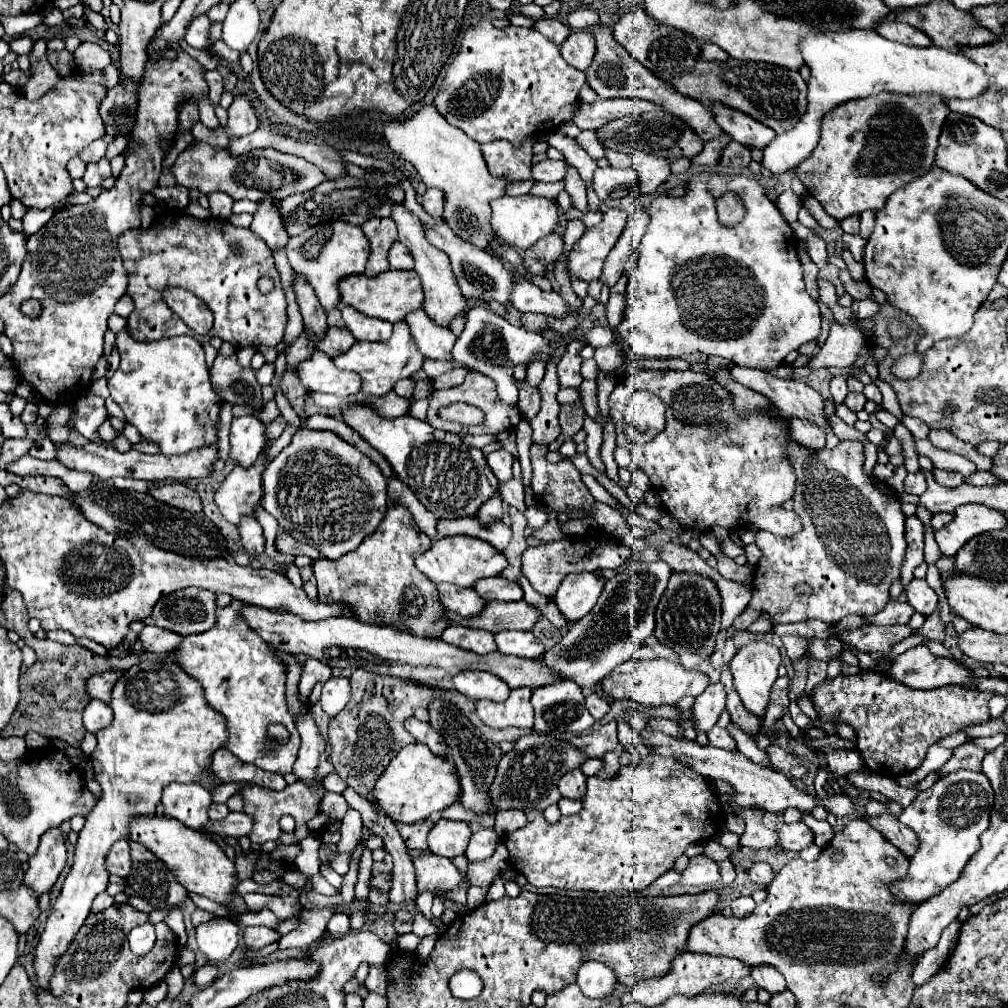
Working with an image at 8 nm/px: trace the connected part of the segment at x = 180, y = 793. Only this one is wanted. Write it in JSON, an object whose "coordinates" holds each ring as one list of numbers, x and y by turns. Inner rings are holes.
{"coordinates":[[168,784,162,804,166,818,174,818,192,830,204,830,212,796,200,784]]}

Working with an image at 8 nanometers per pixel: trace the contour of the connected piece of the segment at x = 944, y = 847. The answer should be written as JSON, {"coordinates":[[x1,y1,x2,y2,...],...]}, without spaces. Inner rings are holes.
{"coordinates":[[958,770,942,776,930,790,918,794,902,816,898,816,918,834,920,840,918,852,910,858,908,874,888,886,888,892,898,904,918,906,960,878,964,866,980,848,978,836,988,828,992,804,994,792,988,778,982,772,970,770]]}

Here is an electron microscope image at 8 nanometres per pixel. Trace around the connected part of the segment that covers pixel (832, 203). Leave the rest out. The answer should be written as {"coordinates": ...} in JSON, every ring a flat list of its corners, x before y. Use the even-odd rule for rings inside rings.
{"coordinates":[[880,92,868,98,848,100,846,104,838,104,828,114,824,114,818,146,814,154,810,154,810,158,806,158,796,168,796,176,806,186,808,194,814,196,838,222,864,210,882,210,892,192,932,168,940,128,946,116,948,104,942,96,904,96,896,92]]}

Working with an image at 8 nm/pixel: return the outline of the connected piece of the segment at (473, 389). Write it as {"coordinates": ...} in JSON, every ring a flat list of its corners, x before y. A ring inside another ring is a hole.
{"coordinates":[[468,372,464,382,460,386,454,386,454,388,446,388,446,390,434,390,430,394,430,408,428,408,428,418,426,422,432,426,432,428,438,428,438,430,444,430,446,432,454,434,500,434,500,432,506,432,506,430,514,430,518,426,518,422,522,420,522,414,518,410,516,404,506,404,498,398,496,390,490,390,490,378,488,376,480,376,478,372],[452,402,468,402,468,404,474,404,476,408,480,408,484,414,486,414,486,420,482,426,462,426,461,424,450,422,446,420,440,420,438,418,438,408,440,404,452,404]]}

